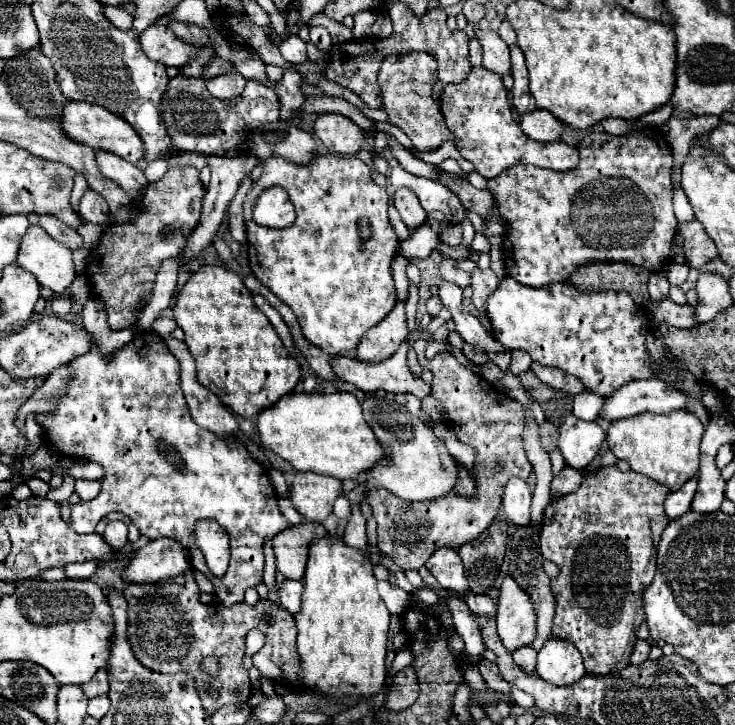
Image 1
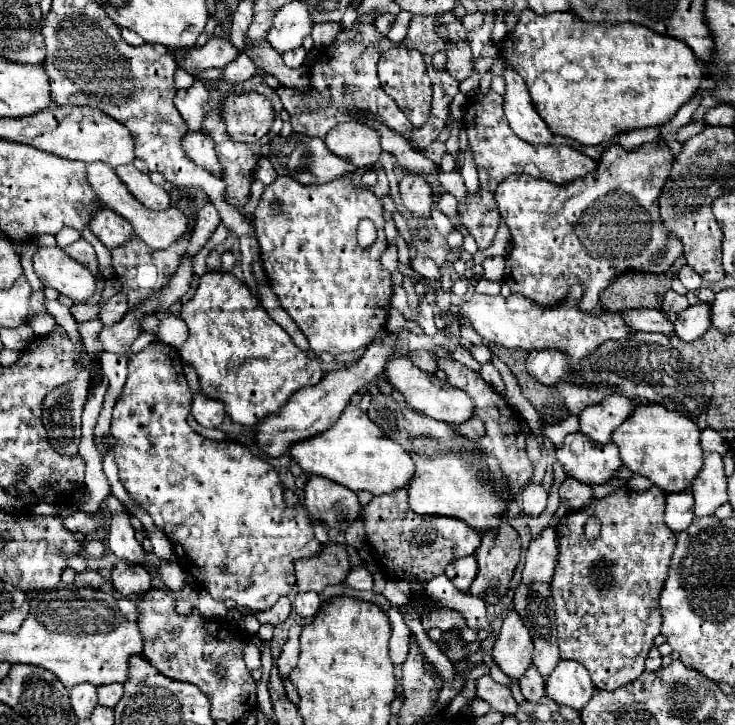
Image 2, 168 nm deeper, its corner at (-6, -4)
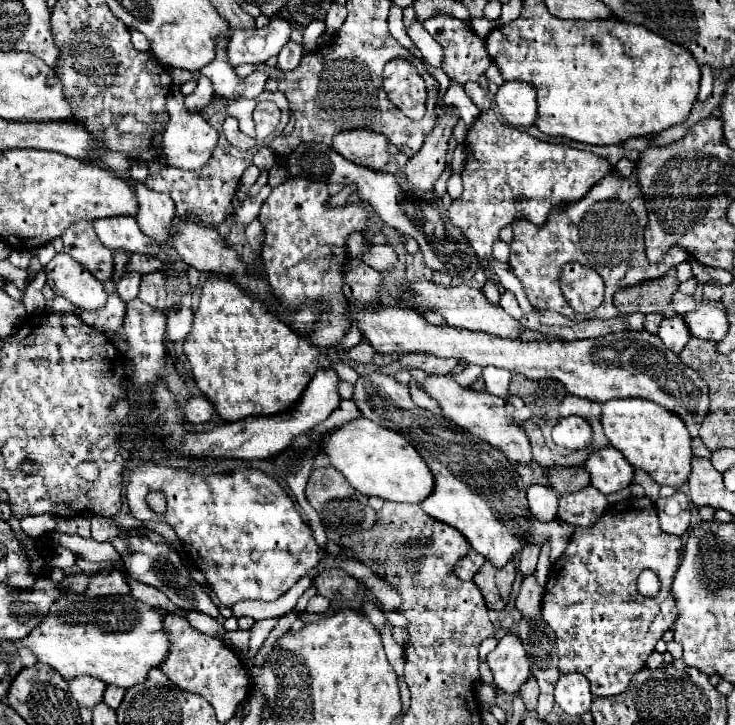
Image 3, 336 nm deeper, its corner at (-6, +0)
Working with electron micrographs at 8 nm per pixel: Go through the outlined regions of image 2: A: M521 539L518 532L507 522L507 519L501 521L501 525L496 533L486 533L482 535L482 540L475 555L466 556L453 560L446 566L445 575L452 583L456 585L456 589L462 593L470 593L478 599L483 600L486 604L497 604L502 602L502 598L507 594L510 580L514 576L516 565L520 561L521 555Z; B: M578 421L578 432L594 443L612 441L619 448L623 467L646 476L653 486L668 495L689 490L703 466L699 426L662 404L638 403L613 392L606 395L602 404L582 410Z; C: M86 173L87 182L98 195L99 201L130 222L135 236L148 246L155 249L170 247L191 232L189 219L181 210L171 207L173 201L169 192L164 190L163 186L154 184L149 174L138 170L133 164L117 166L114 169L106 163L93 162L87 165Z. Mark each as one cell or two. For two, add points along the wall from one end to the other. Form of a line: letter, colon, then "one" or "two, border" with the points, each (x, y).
A: two, border (475, 555), (477, 570), (468, 586), (469, 592)
B: two, border (639, 403), (611, 432), (609, 435), (611, 440)
C: two, border (115, 169), (117, 177), (125, 187), (149, 209), (164, 210), (170, 207)

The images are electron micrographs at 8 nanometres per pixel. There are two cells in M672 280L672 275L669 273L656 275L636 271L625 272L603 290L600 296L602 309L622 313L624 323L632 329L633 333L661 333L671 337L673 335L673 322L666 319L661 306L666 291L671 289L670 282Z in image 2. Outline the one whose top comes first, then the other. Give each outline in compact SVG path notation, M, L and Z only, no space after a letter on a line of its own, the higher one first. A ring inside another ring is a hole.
M625 272L603 290L600 296L602 309L620 313L639 308L660 310L672 280L669 273Z
M639 308L622 312L624 323L636 332L661 333L668 337L673 335L673 322L664 316L663 310Z

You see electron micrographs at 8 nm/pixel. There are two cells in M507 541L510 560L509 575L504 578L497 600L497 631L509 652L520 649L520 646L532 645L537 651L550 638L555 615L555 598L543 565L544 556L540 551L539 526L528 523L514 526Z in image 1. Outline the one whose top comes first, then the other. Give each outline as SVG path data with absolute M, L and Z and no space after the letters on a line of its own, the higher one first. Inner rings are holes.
M528 523L522 526L514 526L513 531L510 532L509 539L507 541L508 556L510 560L509 575L516 580L517 584L521 586L521 589L528 593L531 600L533 600L533 607L537 614L536 622L536 637L532 641L532 647L537 651L542 648L544 642L550 638L553 621L555 615L555 598L551 589L551 579L548 578L543 565L544 556L540 551L540 536L539 526L535 526L532 523Z
M511 575L502 582L497 600L497 631L509 652L531 645L536 637L537 614L533 600Z

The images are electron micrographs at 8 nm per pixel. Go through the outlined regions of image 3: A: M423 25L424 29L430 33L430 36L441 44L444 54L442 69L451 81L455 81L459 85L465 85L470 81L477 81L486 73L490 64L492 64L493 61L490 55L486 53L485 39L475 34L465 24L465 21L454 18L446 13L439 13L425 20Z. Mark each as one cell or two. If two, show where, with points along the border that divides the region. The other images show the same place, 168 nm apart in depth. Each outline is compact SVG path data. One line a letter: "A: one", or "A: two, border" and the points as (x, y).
A: one

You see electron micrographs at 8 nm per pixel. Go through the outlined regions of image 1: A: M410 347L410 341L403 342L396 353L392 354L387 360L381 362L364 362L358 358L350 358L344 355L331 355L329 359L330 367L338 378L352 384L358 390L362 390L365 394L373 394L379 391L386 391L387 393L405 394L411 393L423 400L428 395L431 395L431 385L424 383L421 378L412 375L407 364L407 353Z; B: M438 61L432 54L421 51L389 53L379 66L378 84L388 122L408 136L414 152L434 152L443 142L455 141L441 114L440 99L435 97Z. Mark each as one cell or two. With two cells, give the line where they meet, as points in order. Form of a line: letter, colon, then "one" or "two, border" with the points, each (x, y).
A: one
B: one

